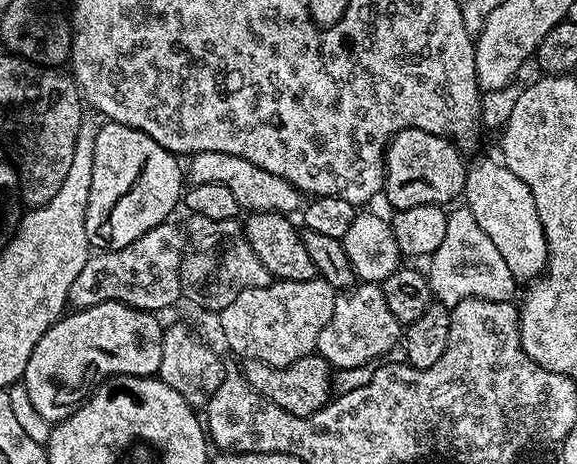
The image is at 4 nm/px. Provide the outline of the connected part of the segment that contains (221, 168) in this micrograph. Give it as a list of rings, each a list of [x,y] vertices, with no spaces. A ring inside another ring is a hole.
[[[206,151],[190,156],[188,163],[191,163],[187,167],[186,182],[188,184],[205,185],[206,183],[212,183],[213,185],[226,185],[233,193],[237,205],[244,212],[278,211],[280,213],[292,213],[291,211],[296,210],[295,212],[298,212],[300,210],[300,192],[296,191],[284,179],[279,179],[273,173],[253,165],[253,161],[245,161],[245,157],[237,157],[233,153]]]

